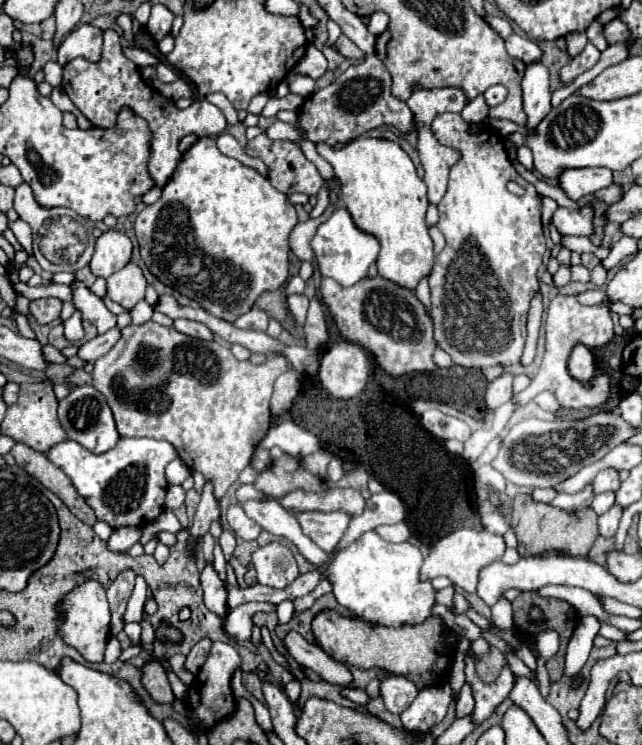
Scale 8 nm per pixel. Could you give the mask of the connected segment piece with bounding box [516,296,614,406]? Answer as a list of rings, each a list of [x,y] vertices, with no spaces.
[[[556,296],[550,302],[550,306],[548,306],[546,354],[544,354],[544,360],[542,360],[540,372],[532,380],[532,384],[516,396],[518,406],[526,404],[528,400],[532,400],[542,390],[552,390],[558,400],[578,400],[578,398],[584,398],[588,394],[584,384],[574,380],[572,374],[568,372],[570,352],[572,352],[572,348],[576,344],[584,344],[588,348],[604,346],[612,336],[614,336],[614,330],[612,330],[612,318],[610,318],[608,306],[584,306],[584,304],[578,304],[576,296]]]

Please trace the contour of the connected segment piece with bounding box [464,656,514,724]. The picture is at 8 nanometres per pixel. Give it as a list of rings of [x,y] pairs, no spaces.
[[[468,656],[466,660],[466,682],[476,686],[474,690],[474,700],[476,700],[476,706],[474,706],[474,722],[480,724],[484,722],[486,718],[490,718],[494,714],[494,710],[502,704],[502,700],[508,696],[508,692],[512,690],[514,686],[514,674],[510,672],[508,666],[504,666],[502,674],[498,676],[496,682],[492,684],[484,684],[478,676],[476,676],[476,670],[474,670],[474,660]]]

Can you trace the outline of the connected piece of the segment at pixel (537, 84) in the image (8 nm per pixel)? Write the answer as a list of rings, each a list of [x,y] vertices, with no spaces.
[[[540,62],[526,66],[522,92],[524,92],[524,112],[528,116],[526,128],[536,128],[538,122],[552,110],[548,68],[542,66]]]

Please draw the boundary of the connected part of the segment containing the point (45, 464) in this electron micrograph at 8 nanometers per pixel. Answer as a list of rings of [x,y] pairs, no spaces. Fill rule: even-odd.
[[[14,444],[10,454],[14,456],[14,460],[20,468],[24,468],[30,476],[34,476],[44,488],[52,490],[72,510],[72,514],[76,514],[76,518],[80,518],[88,526],[94,526],[94,522],[96,522],[94,510],[76,492],[72,480],[58,466],[54,466],[46,458],[46,454],[36,452],[26,444]]]

